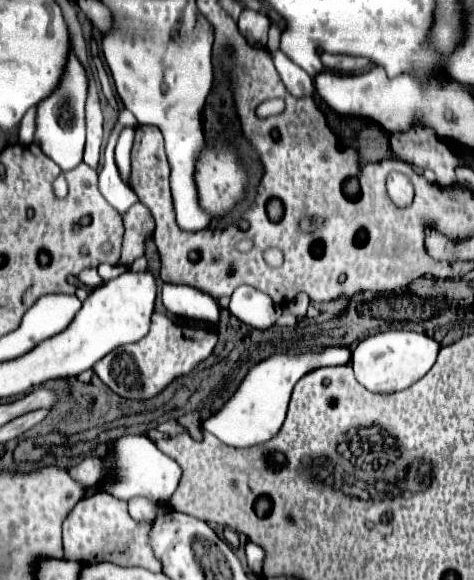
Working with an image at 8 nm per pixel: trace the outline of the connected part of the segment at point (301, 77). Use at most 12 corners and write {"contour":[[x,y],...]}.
{"contour":[[283,52],[273,64],[293,96],[311,96],[311,76]]}

